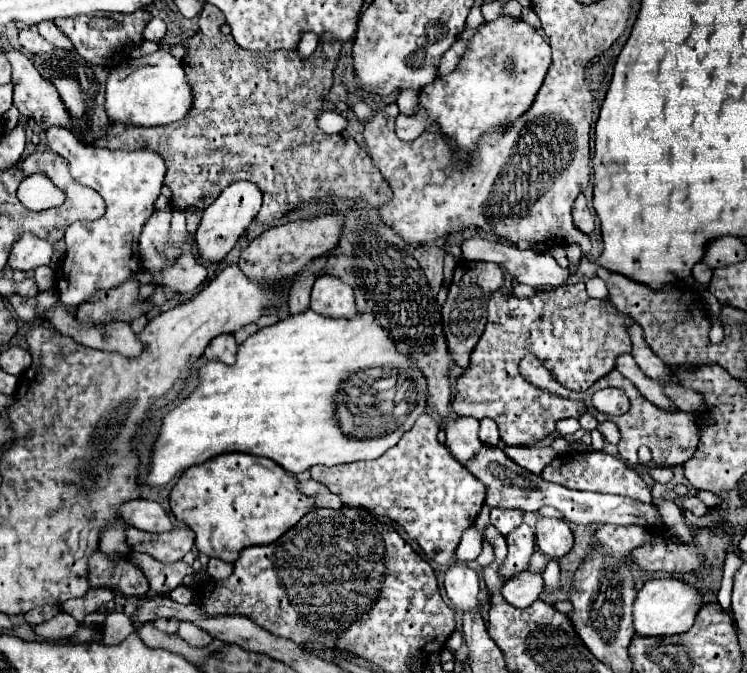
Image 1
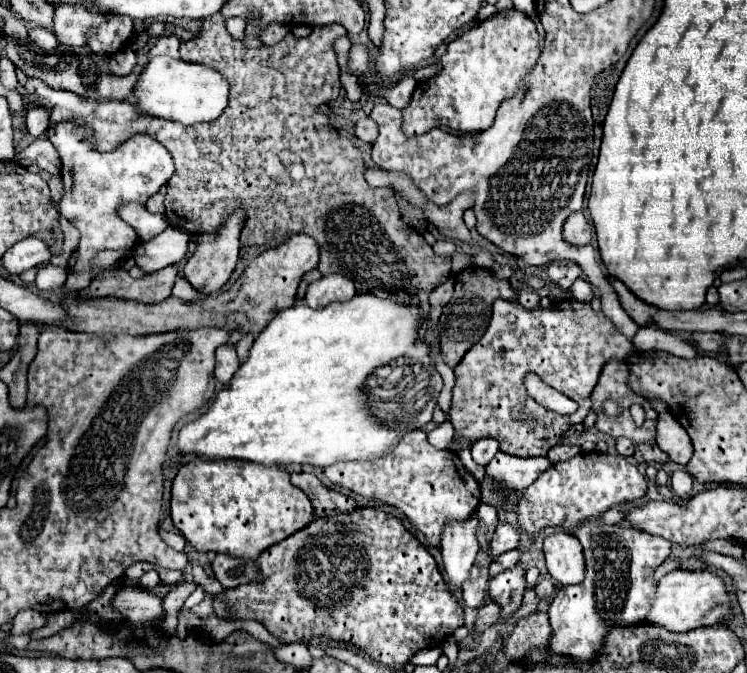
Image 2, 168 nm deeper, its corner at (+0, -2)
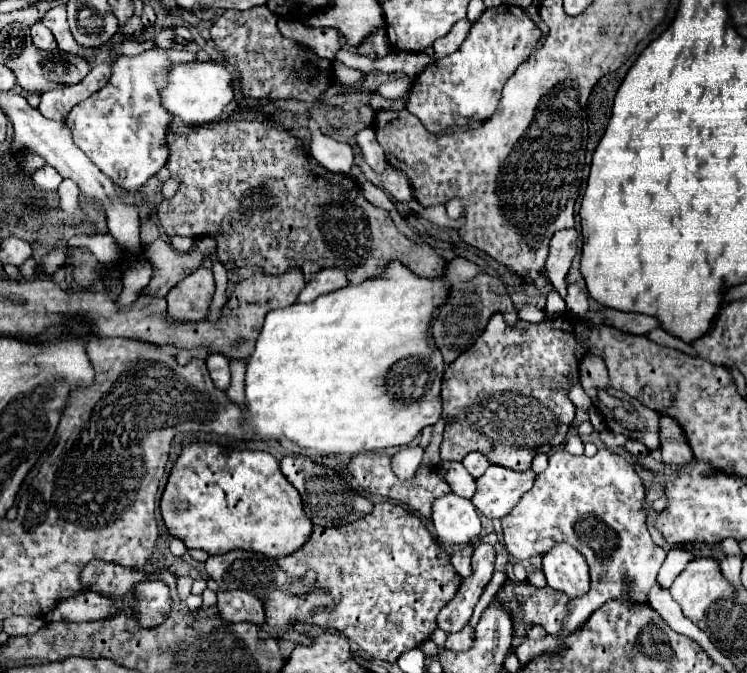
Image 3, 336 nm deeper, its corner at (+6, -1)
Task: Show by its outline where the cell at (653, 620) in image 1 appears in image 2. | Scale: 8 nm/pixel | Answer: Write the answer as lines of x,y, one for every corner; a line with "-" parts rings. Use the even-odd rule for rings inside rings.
673,570
665,574
655,592
655,602
645,616
647,624
667,628
669,632
689,632
699,626
711,626
717,622
723,622
725,616
731,616
729,608
729,594
725,590
725,584
719,576
703,570
703,572
685,572
685,570

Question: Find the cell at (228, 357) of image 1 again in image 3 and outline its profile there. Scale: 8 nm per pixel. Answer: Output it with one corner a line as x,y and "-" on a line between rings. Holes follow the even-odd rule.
209,355
207,357
207,369
211,373
213,383
227,391
229,389
229,359
223,355

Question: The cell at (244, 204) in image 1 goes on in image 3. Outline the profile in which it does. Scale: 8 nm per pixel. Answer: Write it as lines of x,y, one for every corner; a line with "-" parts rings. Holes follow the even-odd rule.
207,267
197,269
187,275
179,285
175,285
167,295
167,321
205,321
207,311
215,293
213,271

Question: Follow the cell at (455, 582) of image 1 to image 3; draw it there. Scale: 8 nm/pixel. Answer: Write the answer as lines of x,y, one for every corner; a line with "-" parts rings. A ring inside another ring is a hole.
447,493
433,501
433,525
439,543
445,549
467,545
479,537
481,521
475,505
455,493

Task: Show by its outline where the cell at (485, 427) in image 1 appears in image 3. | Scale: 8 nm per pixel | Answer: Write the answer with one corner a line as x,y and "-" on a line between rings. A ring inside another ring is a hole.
469,453
461,463
473,479
479,479
485,473
485,469
491,465
483,453

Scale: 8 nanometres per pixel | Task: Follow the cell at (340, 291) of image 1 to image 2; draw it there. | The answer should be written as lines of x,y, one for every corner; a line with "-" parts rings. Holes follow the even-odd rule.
329,274
313,284
309,284
305,294
305,304
311,308
325,308
331,302
345,302
355,296
355,286
349,278
341,274

